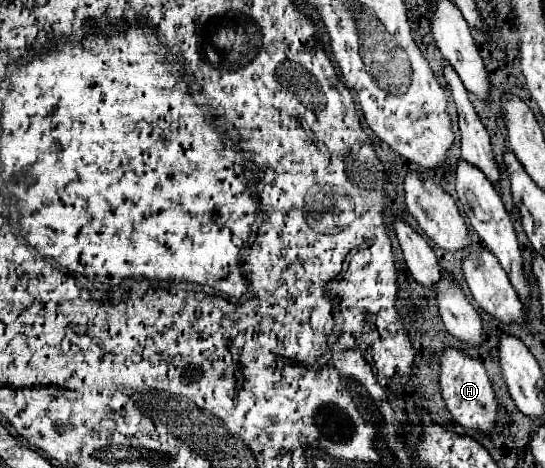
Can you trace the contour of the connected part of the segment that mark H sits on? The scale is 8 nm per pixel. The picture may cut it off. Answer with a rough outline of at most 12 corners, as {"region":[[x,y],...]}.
{"region":[[445,345],[439,389],[459,425],[491,433],[497,401],[479,359]]}

